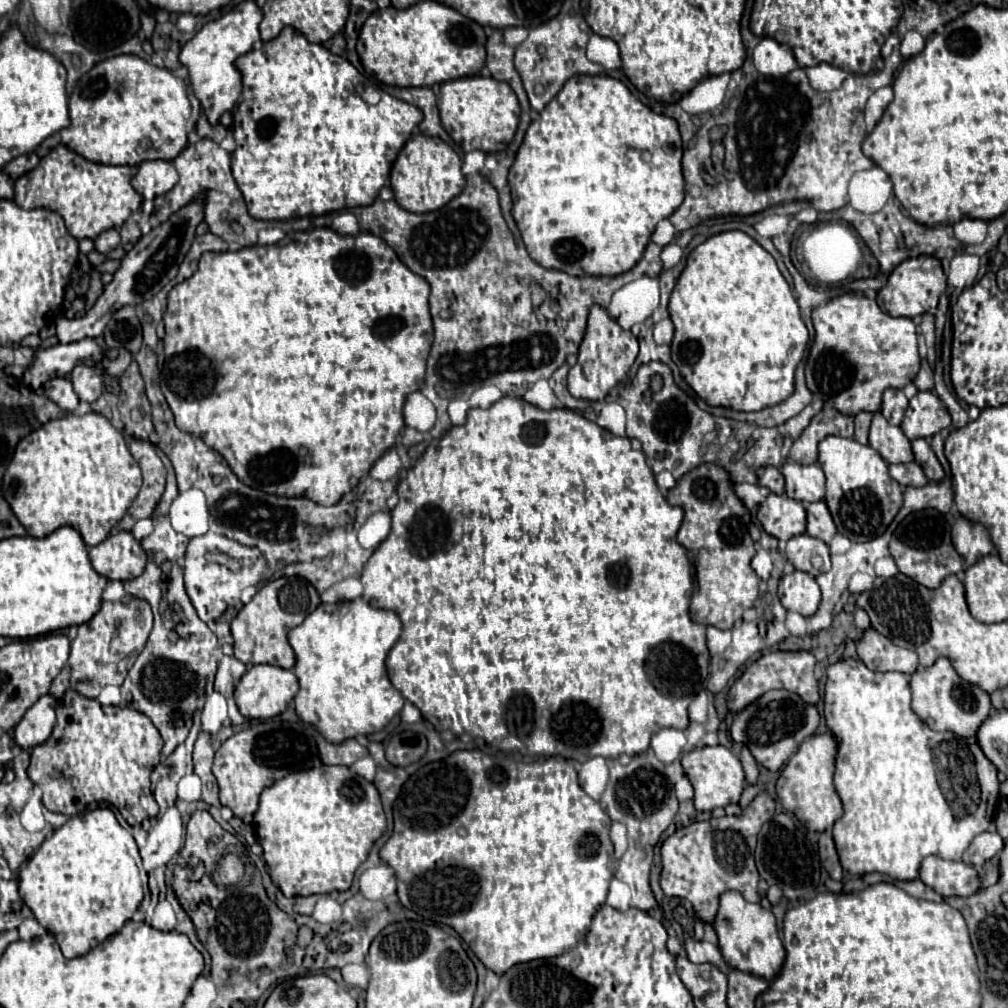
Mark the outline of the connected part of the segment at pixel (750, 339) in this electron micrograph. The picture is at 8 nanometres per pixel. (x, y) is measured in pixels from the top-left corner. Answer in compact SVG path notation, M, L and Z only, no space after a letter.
M725 231L697 245L673 287L669 315L675 325L671 355L689 387L711 407L761 411L785 401L795 389L795 369L809 343L799 305L775 259L747 233Z

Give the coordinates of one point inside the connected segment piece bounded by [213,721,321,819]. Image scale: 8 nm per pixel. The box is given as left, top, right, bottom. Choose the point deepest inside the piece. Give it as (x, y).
(251, 760)

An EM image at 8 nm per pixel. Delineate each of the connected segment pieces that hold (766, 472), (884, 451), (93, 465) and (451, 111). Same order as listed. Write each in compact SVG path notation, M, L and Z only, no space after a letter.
M765 467L759 473L759 485L767 487L769 491L783 495L785 493L785 479L777 467Z
M877 411L871 421L871 433L869 433L869 445L879 451L879 455L887 463L911 463L913 451L911 441L905 437L901 427L889 425L885 417Z
M91 411L91 413L81 415L81 417L77 417L77 415L65 415L65 417L61 417L61 419L49 421L49 423L45 423L43 427L39 427L37 431L29 433L25 439L21 439L19 445L17 445L17 449L15 449L15 455L13 455L13 459L11 459L11 463L9 463L7 471L5 471L5 475L3 475L1 487L3 487L3 497L7 499L7 503L11 505L13 513L17 515L17 519L21 521L21 525L27 529L27 533L29 533L31 537L45 537L45 535L53 533L55 529L59 529L59 527L63 527L63 525L69 525L69 527L77 529L77 531L83 535L83 539L85 539L87 545L99 545L99 543L109 535L109 531L121 521L121 517L123 517L125 511L129 509L131 501L133 501L135 495L139 493L139 489L141 489L141 469L139 469L137 461L133 459L133 455L129 453L129 449L127 449L127 445L125 445L125 441L123 441L123 435L109 423L109 419L105 419L103 415Z
M463 77L441 85L437 99L441 111L441 125L451 135L455 143L463 147L465 153L479 149L483 153L503 151L511 141L519 125L519 103L517 95L505 81L493 77Z

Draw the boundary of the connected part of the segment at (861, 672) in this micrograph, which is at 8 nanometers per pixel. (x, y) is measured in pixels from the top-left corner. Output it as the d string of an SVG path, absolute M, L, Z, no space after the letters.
M859 659L837 661L827 669L823 701L827 727L839 741L835 789L843 801L845 813L833 825L833 839L843 869L851 875L877 871L897 881L915 881L919 877L919 865L927 855L959 861L973 837L987 831L995 813L999 797L995 765L985 757L973 757L967 739L955 733L949 733L953 741L941 741L941 745L937 745L937 733L911 711L911 689L905 673L875 673Z

